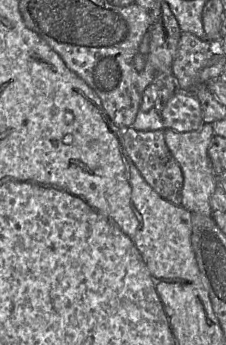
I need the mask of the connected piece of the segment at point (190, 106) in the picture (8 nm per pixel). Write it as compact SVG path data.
M178 89L160 115L165 129L177 132L196 131L205 123L199 100L193 94Z

